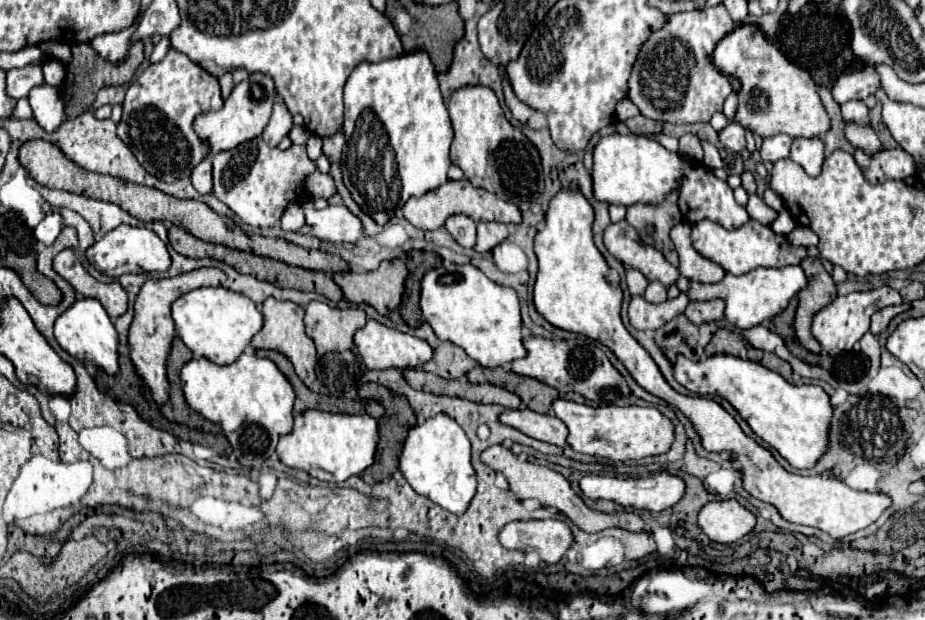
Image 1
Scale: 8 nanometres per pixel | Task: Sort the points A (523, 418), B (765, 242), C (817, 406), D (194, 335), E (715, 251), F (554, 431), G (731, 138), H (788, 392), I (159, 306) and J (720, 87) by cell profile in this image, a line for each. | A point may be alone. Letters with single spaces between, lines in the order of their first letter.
A F
B E
C H
D
G
I
J

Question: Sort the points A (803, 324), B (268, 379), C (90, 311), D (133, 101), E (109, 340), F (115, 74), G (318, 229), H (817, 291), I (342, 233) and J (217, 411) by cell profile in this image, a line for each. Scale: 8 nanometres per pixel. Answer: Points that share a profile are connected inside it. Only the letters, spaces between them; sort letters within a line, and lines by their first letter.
A H
B J
C E
D
F
G I

